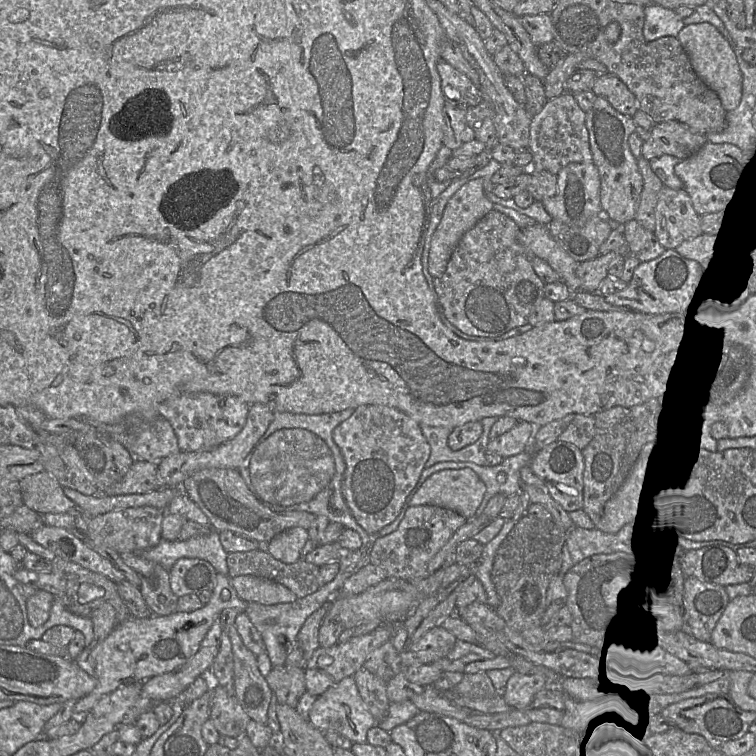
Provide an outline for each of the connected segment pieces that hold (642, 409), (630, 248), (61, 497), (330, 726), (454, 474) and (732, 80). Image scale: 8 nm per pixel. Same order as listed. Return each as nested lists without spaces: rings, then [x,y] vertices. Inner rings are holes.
[[[655,397],[635,406],[615,406],[595,415],[595,435],[591,442],[583,449],[586,467],[584,472],[584,503],[582,508],[595,525],[601,520],[606,503],[625,483],[646,446],[656,437],[661,437],[663,432],[662,418],[662,397]]]
[[[635,219],[623,225],[623,234],[627,243],[627,255],[631,253],[641,262],[653,260],[666,250],[654,232],[642,227]]]
[[[46,471],[26,476],[19,483],[23,504],[39,514],[78,511],[75,503],[65,496],[63,487]]]
[[[353,676],[343,678],[339,683],[317,696],[309,711],[308,721],[323,733],[336,732],[353,743],[359,744],[367,743],[368,730],[377,725],[377,721],[359,693]]]
[[[470,468],[446,469],[432,474],[410,499],[411,506],[434,505],[469,519],[476,515],[486,485]]]
[[[708,22],[684,26],[677,39],[686,51],[697,76],[716,92],[726,112],[735,109],[742,96],[742,73],[727,39]]]

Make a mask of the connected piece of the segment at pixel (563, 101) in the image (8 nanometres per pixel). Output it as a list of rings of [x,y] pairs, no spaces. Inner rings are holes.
[[[565,90],[560,96],[547,100],[541,111],[531,118],[528,149],[533,156],[531,170],[555,175],[570,163],[592,162],[585,112],[572,93]]]

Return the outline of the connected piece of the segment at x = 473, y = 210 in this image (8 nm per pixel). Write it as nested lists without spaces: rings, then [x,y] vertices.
[[[482,178],[468,181],[448,200],[430,244],[428,270],[433,278],[437,278],[445,272],[448,261],[463,235],[490,211],[494,210],[495,203],[492,203],[485,195],[483,182]]]

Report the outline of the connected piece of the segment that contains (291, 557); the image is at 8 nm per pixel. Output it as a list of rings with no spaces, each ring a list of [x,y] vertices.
[[[292,527],[275,535],[267,542],[267,551],[283,563],[295,563],[300,559],[301,550],[308,539],[307,529]]]

